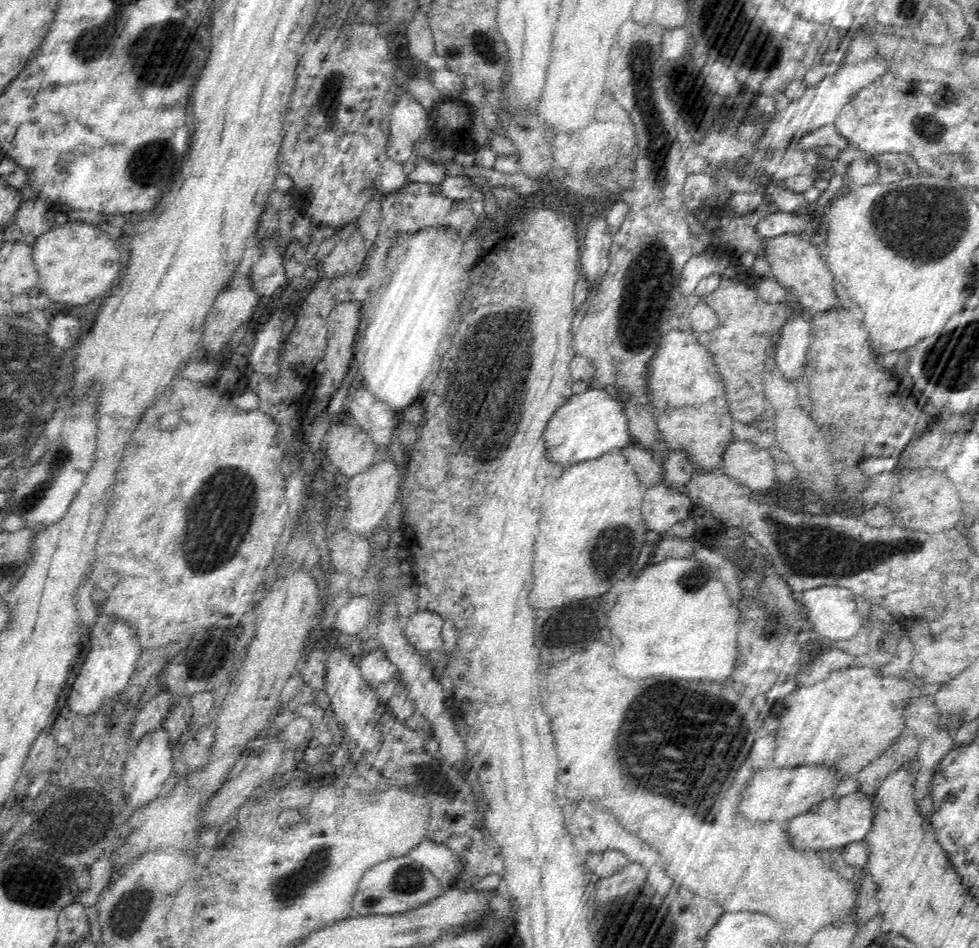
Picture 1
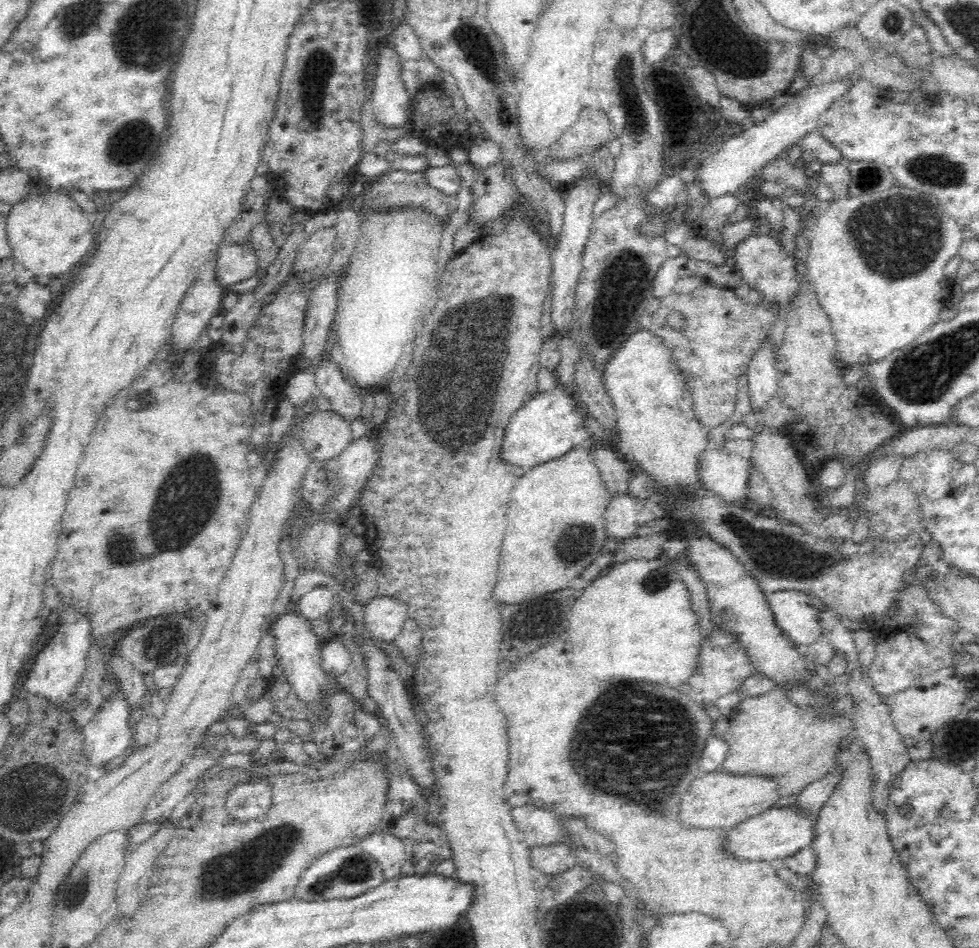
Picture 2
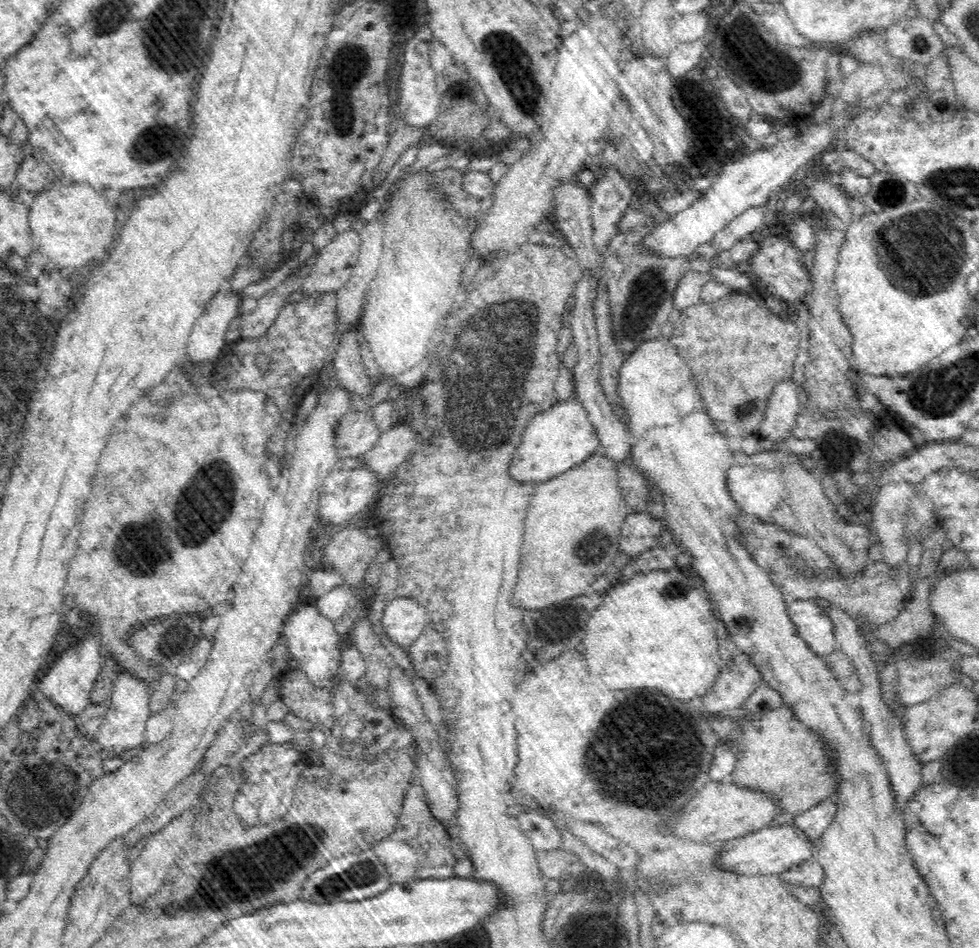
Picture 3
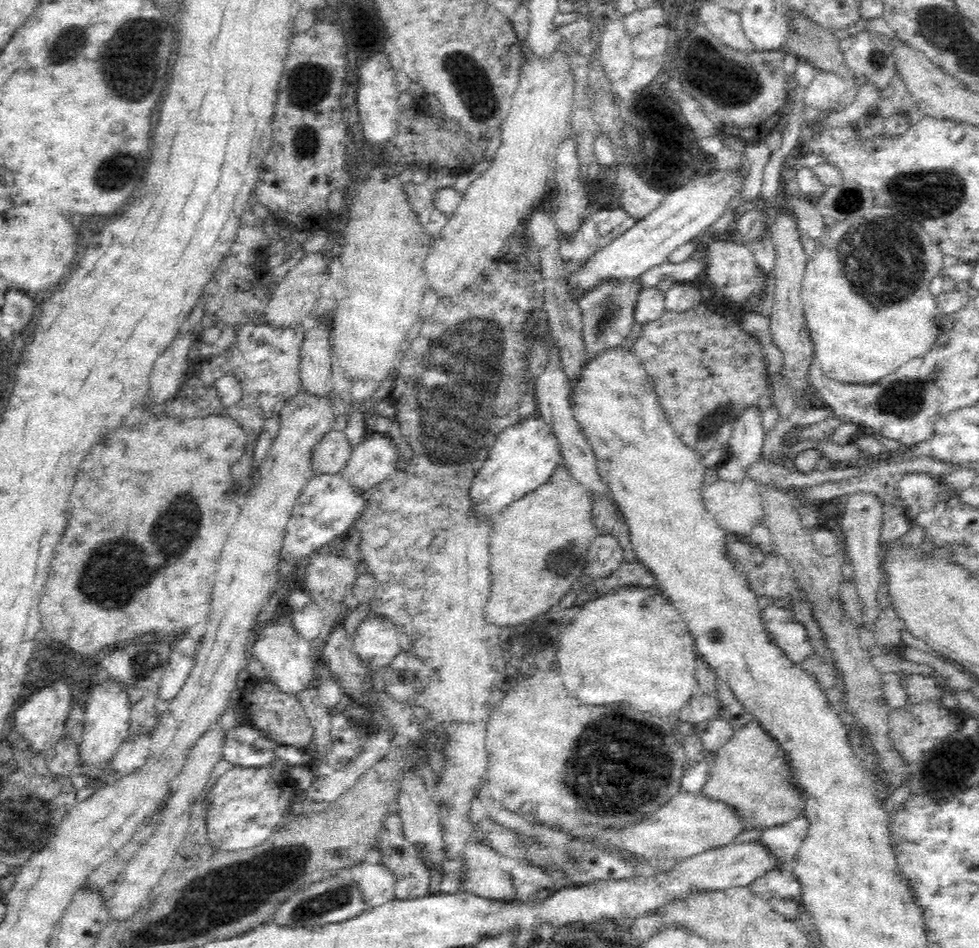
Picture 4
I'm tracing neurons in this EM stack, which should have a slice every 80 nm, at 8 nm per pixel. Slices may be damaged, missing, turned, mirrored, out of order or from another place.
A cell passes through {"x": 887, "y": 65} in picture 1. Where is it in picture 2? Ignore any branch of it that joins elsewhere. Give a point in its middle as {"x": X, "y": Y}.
{"x": 720, "y": 174}

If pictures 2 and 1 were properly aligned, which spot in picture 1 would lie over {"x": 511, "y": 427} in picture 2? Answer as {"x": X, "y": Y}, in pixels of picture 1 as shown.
{"x": 542, "y": 432}

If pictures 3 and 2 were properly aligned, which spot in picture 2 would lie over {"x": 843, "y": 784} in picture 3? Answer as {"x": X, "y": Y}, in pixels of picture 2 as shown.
{"x": 829, "y": 771}

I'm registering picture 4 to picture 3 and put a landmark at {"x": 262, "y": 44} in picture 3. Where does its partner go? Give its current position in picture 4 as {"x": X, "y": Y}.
{"x": 221, "y": 67}

